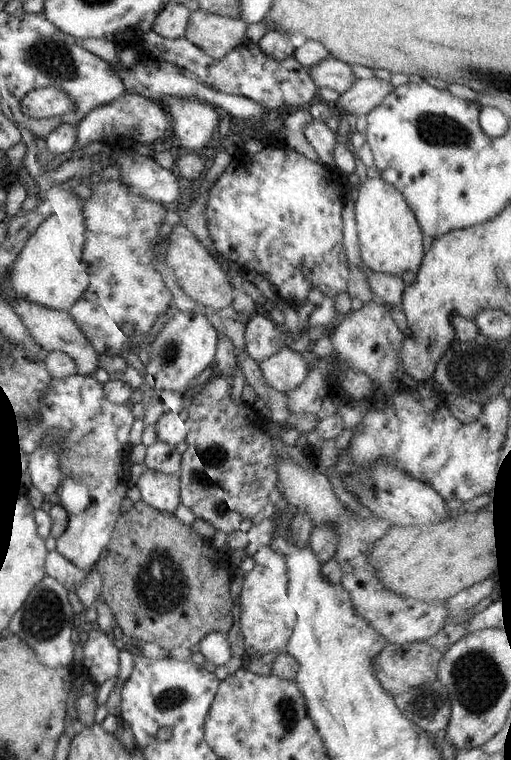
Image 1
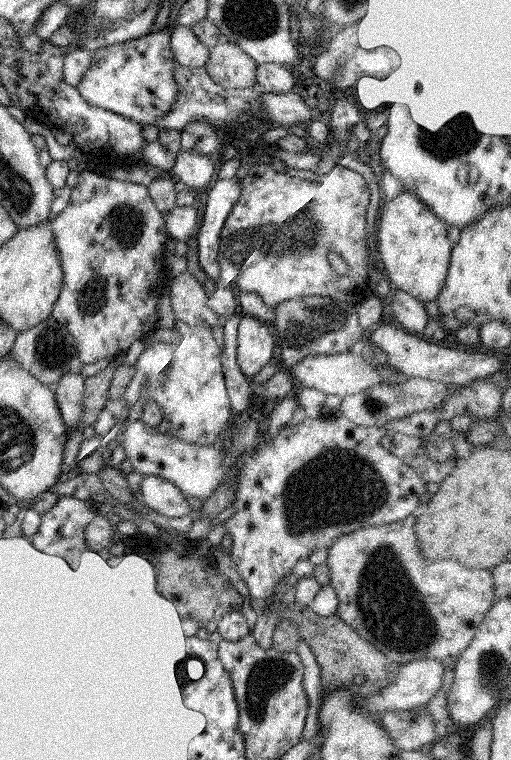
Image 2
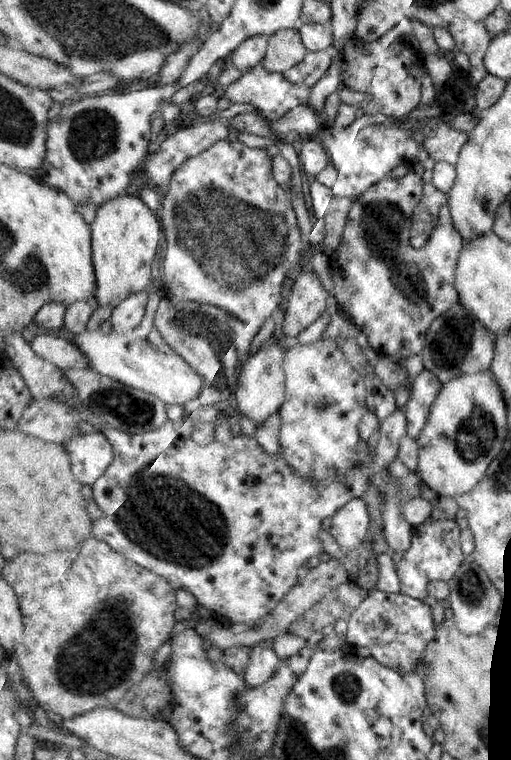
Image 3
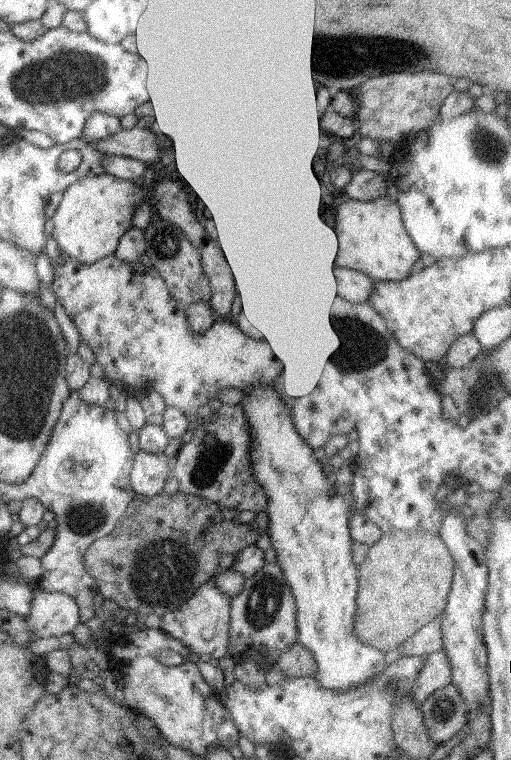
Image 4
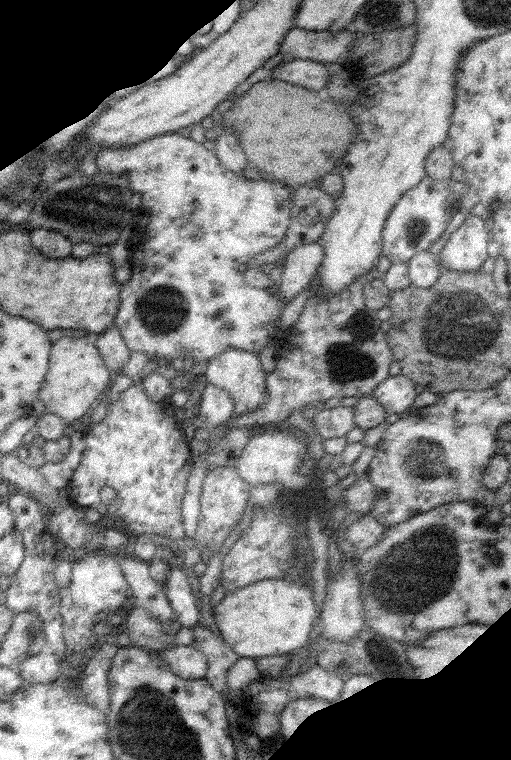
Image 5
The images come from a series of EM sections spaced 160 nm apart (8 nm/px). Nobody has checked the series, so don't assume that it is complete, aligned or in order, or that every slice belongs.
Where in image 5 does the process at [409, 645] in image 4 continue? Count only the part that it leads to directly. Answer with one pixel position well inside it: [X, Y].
[311, 74]

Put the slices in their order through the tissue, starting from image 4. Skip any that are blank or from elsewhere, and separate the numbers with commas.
4, 5, 1, 2, 3

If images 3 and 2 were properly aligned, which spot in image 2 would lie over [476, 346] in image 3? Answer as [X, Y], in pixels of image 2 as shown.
[26, 361]

